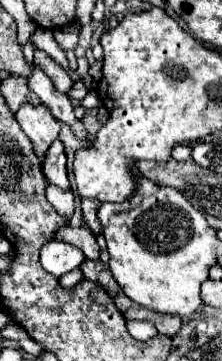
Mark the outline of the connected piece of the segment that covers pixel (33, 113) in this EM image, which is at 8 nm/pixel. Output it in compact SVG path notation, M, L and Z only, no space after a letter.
M24 103L18 109L16 119L18 119L20 127L24 129L24 133L30 137L30 141L34 143L38 157L44 161L44 155L46 155L50 143L60 133L60 123L52 117L52 113L48 113L48 109L44 109L44 103L38 103L38 105Z

